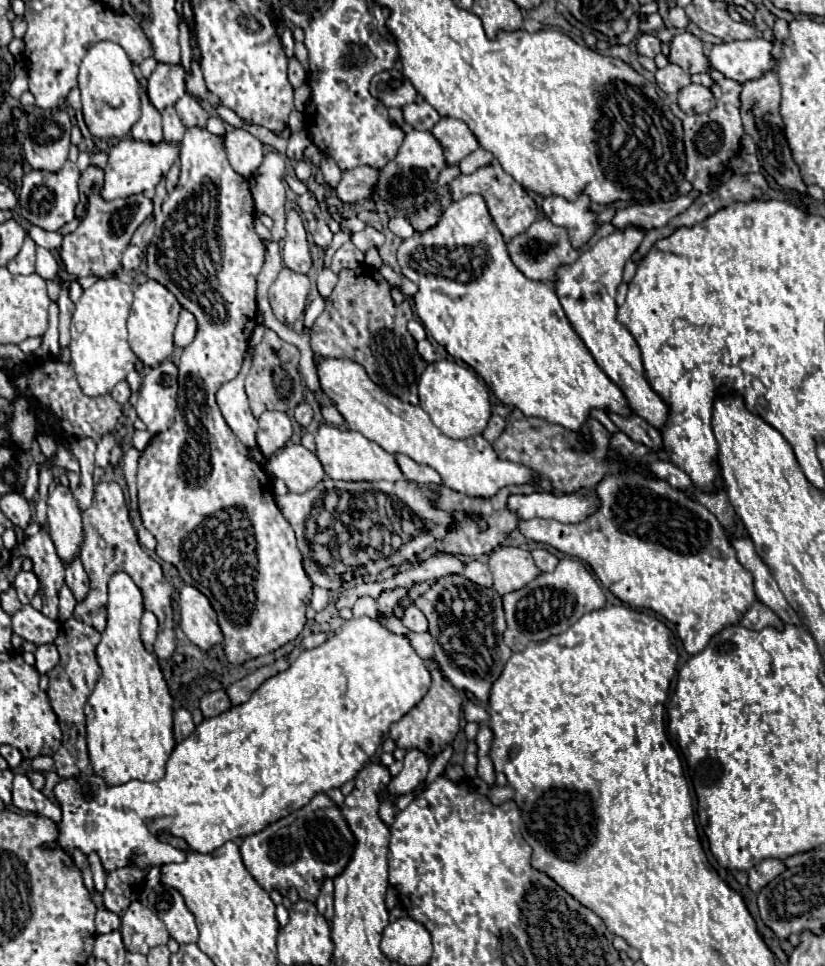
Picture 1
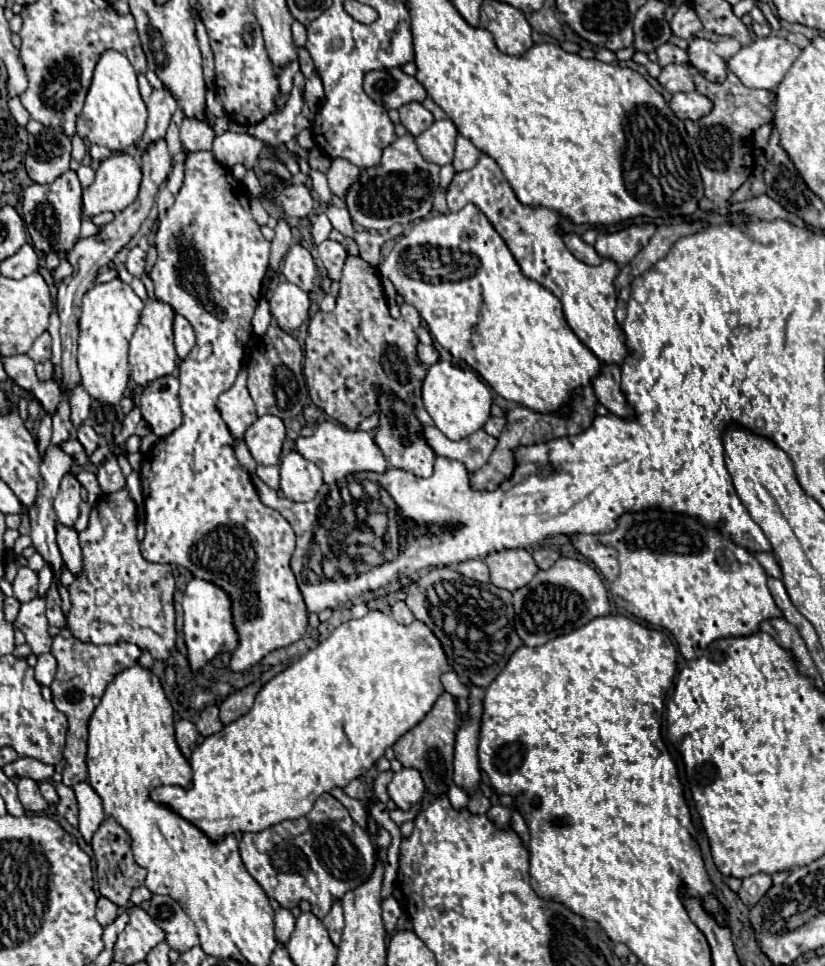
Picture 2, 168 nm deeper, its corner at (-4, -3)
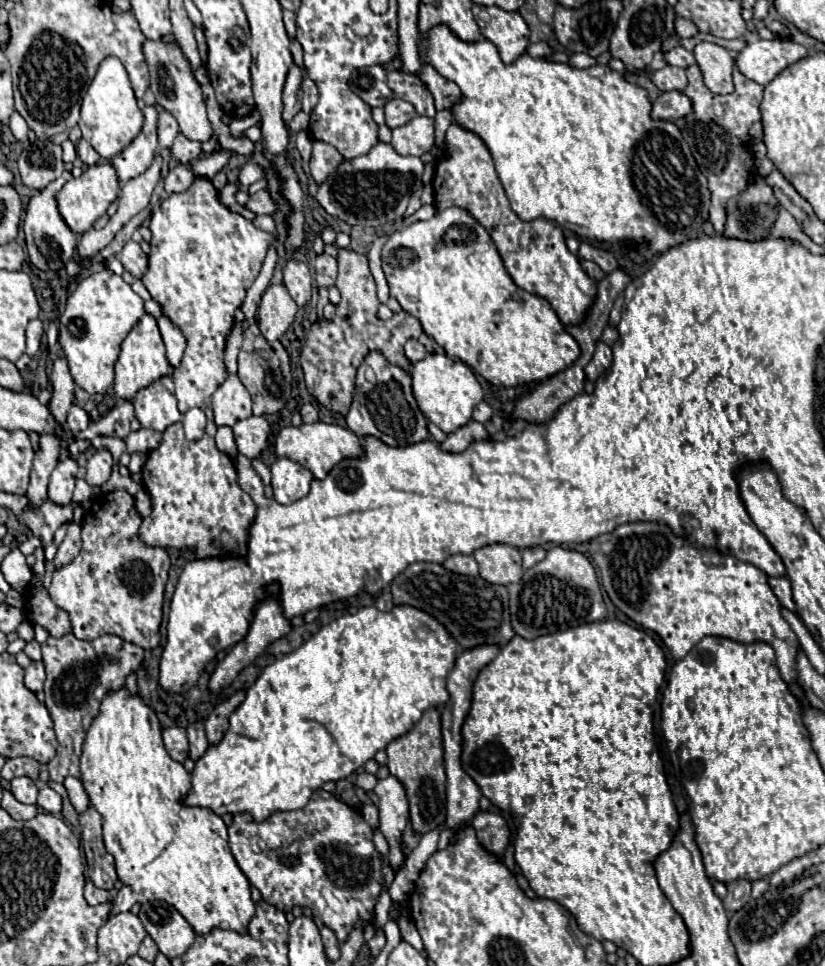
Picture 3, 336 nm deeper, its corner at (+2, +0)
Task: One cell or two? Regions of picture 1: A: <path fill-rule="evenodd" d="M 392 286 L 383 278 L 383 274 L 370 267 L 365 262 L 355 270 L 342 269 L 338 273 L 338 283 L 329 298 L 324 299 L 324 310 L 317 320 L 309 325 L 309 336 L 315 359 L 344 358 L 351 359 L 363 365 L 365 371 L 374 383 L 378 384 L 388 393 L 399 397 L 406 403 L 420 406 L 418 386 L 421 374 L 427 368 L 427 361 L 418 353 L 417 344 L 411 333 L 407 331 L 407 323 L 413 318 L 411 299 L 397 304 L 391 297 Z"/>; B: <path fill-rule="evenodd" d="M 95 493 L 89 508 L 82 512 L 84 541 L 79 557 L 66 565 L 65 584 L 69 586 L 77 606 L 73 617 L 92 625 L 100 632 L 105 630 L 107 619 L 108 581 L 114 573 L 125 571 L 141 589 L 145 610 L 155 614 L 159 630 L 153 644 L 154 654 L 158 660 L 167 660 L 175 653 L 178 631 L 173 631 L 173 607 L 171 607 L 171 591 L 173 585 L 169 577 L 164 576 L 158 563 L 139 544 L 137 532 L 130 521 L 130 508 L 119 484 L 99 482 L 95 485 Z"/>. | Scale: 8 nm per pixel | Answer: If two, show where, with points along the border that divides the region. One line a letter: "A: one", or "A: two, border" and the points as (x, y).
A: one
B: two, border (78, 557), (88, 577), (89, 587), (84, 599), (77, 603)

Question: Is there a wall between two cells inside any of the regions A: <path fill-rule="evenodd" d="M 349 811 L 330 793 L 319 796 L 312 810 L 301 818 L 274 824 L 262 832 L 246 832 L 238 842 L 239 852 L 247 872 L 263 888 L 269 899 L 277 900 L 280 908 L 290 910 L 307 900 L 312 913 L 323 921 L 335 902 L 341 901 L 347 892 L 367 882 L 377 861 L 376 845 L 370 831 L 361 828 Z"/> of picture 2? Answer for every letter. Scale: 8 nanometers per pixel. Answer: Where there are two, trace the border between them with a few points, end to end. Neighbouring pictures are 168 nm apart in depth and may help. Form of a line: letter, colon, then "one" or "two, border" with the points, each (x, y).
A: one

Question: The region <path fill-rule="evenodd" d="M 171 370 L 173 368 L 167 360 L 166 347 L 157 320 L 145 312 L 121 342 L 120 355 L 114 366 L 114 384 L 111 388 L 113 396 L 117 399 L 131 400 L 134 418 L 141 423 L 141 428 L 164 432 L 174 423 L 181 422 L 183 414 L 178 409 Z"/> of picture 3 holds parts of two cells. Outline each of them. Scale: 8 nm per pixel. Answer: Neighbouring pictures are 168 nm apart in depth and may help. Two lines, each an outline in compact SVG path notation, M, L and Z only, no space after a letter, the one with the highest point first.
M145 312L121 342L120 355L114 366L115 379L111 388L114 392L113 396L120 400L133 400L133 396L140 389L148 387L160 377L171 375L171 370L173 368L167 360L166 347L157 320L153 315Z
M171 375L160 377L148 387L140 389L133 396L131 404L134 406L134 418L144 429L164 432L174 423L181 422L183 417L178 409Z

